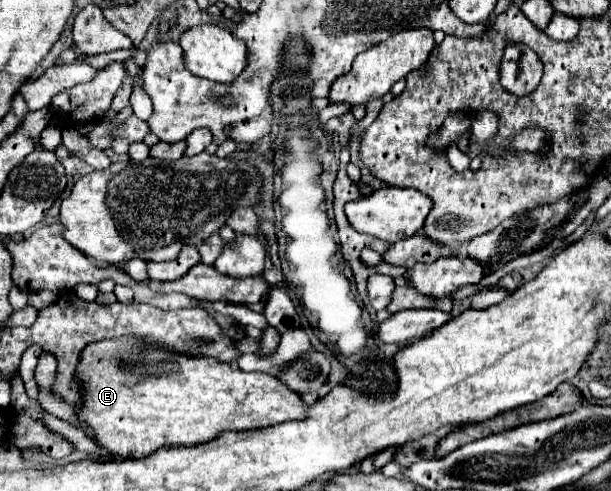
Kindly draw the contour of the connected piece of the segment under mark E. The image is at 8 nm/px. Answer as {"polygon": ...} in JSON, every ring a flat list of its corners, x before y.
{"polygon":[[132,338,86,346,78,364,78,378,84,386,82,406,76,410,80,420,94,428,96,442,120,458,146,458,152,450,160,450,160,446,200,446,200,442,212,442,212,438,224,430,258,430,306,418,306,404,302,396,284,386,276,376,242,372,238,366,216,358,166,354,160,348,156,350,152,344,148,344,148,350,142,350,142,342]]}

